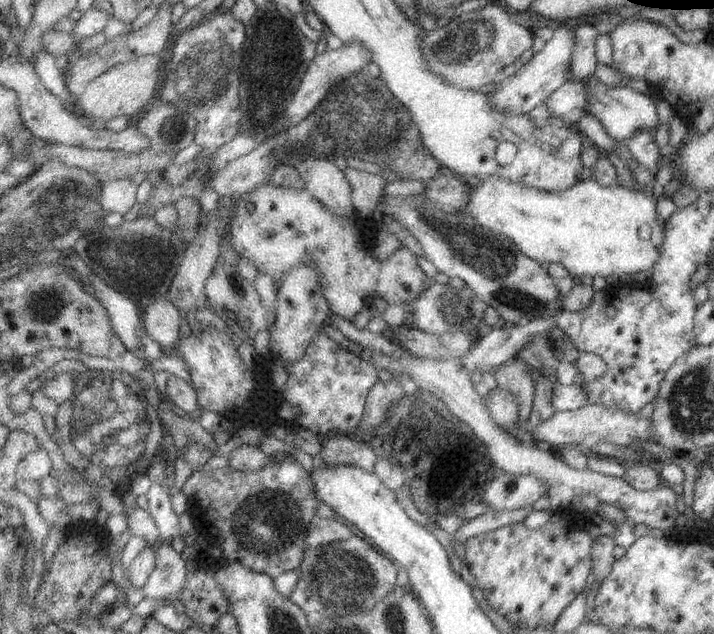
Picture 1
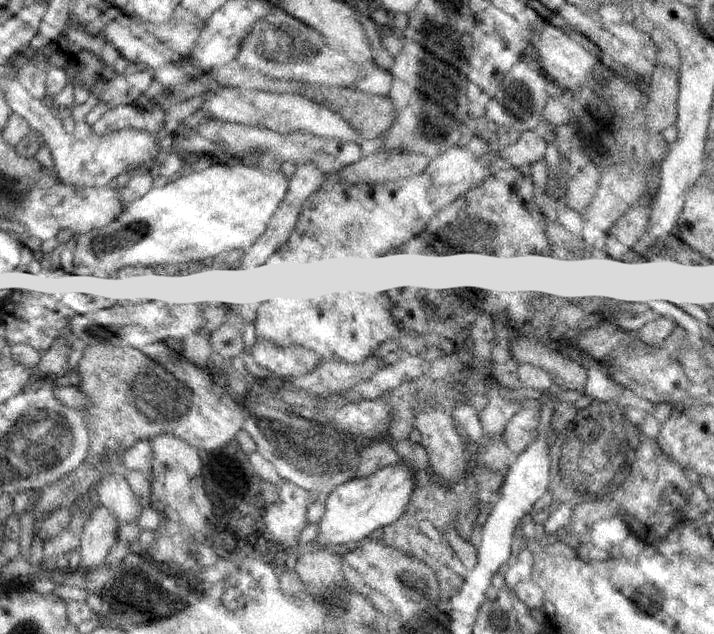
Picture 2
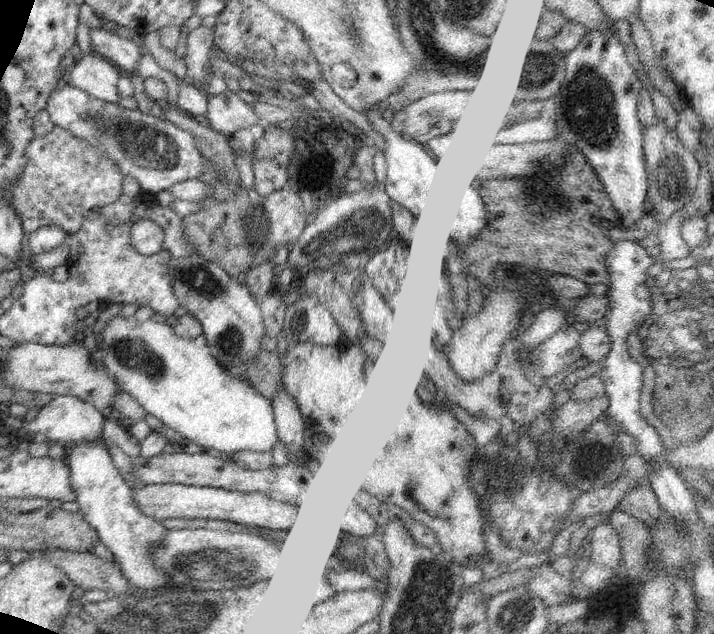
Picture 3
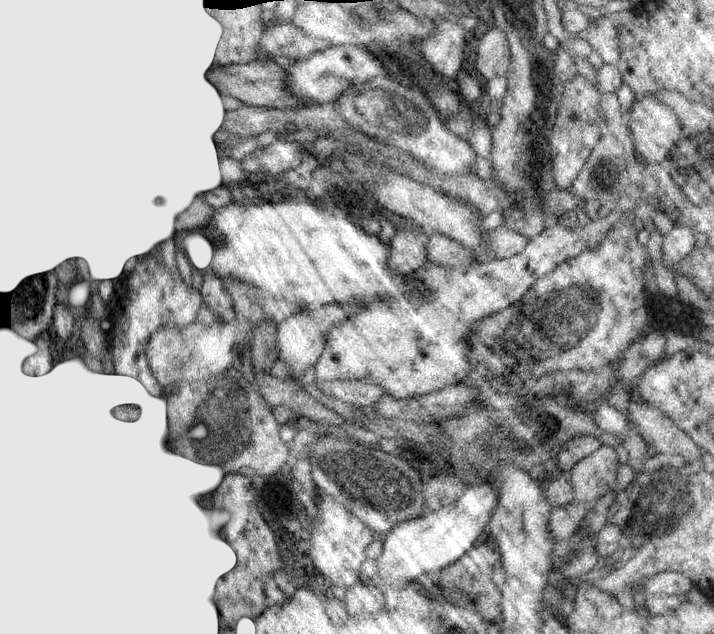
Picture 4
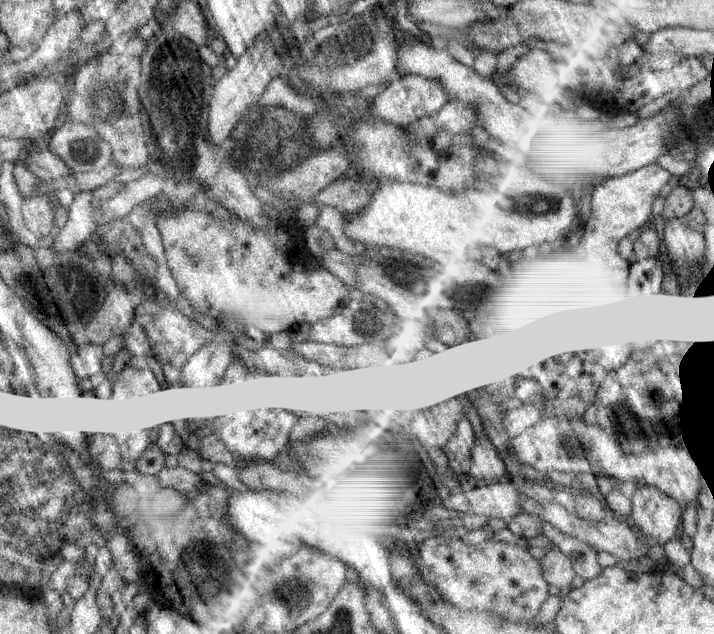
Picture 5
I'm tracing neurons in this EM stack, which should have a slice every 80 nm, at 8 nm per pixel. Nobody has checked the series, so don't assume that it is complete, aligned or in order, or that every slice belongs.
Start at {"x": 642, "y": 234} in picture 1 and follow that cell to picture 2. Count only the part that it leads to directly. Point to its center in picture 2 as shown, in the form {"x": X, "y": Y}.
{"x": 189, "y": 219}

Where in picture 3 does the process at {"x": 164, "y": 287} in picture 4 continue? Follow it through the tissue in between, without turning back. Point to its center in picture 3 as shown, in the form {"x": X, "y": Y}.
{"x": 103, "y": 268}

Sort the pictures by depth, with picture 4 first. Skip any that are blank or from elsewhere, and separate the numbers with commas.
4, 2, 3, 5, 1

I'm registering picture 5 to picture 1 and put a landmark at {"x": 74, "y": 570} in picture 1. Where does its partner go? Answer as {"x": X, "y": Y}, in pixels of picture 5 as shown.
{"x": 11, "y": 628}

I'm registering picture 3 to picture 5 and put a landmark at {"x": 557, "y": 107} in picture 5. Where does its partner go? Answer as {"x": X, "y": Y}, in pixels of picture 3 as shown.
{"x": 53, "y": 427}

